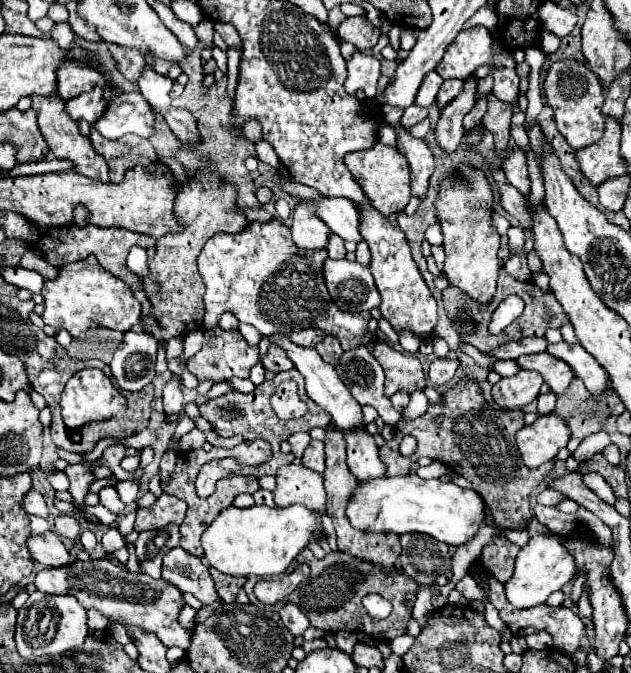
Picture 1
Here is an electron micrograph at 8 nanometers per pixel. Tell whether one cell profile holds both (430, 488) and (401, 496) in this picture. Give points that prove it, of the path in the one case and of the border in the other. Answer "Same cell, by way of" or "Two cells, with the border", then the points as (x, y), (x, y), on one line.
Same cell, by way of (416, 496)

